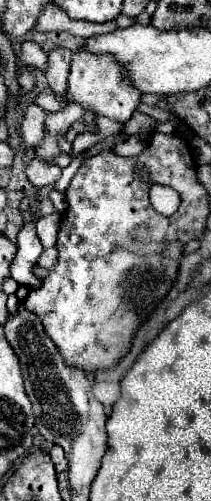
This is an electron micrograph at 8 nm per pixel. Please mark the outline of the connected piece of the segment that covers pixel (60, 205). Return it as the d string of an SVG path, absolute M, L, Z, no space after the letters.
M52 189L50 192L50 198L53 203L53 206L55 210L60 214L60 216L62 216L67 210L67 203L64 196L64 193L56 189Z

